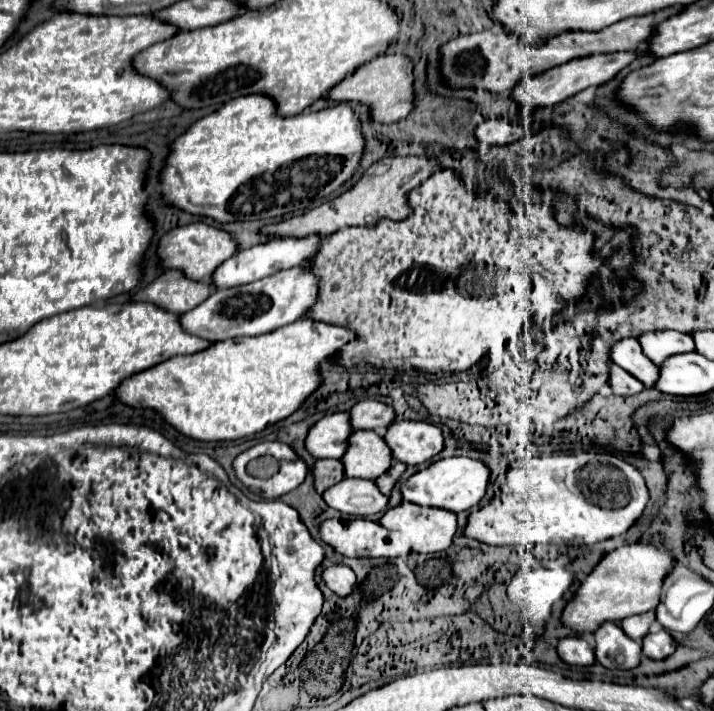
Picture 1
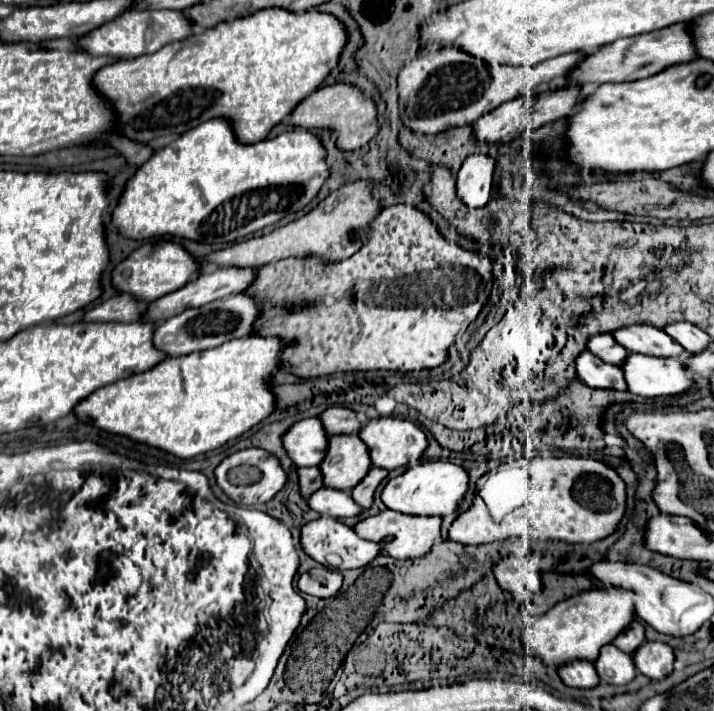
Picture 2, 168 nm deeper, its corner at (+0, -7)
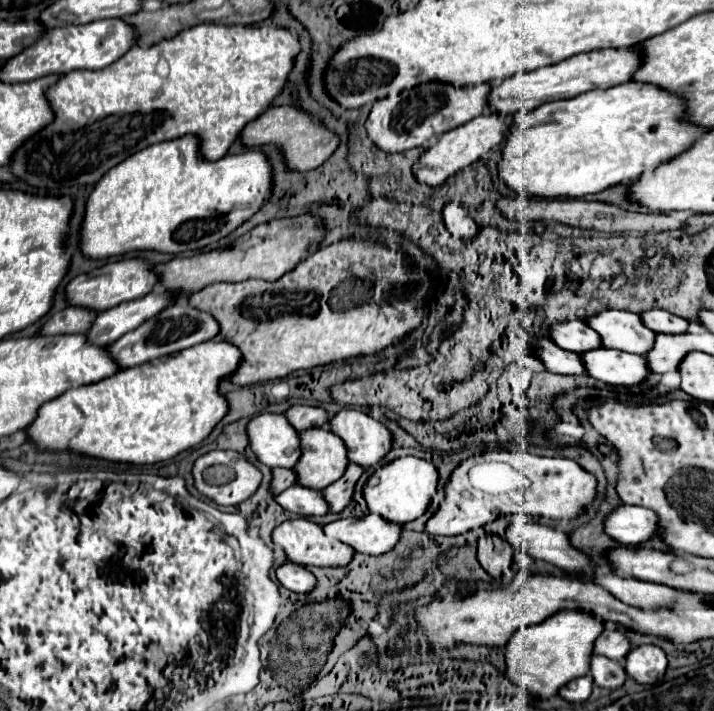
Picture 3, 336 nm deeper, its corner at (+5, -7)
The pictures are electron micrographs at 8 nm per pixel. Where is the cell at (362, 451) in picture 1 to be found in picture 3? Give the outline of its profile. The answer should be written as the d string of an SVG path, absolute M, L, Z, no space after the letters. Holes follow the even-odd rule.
M329 428L301 432L301 450L303 456L297 462L295 472L297 482L305 488L325 490L337 482L349 466L345 442Z

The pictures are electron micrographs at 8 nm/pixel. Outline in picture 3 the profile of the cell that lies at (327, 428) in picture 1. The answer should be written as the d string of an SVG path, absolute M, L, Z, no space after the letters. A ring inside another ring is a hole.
M259 414L249 426L251 448L257 458L271 468L295 468L301 458L301 434L283 414Z

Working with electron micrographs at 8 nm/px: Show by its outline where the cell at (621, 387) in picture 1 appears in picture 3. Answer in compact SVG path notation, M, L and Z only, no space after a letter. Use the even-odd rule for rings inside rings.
M539 340L539 358L547 366L547 370L555 374L565 374L565 376L581 376L585 374L583 364L579 354L569 352L553 344L551 340Z

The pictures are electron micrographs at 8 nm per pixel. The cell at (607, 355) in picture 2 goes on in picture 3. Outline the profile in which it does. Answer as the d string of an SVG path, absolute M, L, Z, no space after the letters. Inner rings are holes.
M585 322L557 324L557 328L553 328L553 332L551 332L551 340L557 346L571 350L571 352L577 352L577 354L589 352L583 348L593 348L593 350L601 348L599 334L593 328L589 328Z

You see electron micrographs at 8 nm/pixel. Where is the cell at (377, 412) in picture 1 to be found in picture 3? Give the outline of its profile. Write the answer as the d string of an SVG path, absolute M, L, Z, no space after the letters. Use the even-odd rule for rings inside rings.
M293 406L285 412L285 416L289 418L289 422L299 430L305 432L309 428L321 428L327 426L331 420L331 414L325 412L323 408L315 408L315 406Z

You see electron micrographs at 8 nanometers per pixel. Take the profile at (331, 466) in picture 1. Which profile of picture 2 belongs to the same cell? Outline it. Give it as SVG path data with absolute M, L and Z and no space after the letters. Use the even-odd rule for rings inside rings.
M298 468L298 486L300 486L300 496L306 498L318 488L322 488L322 478L318 468Z

